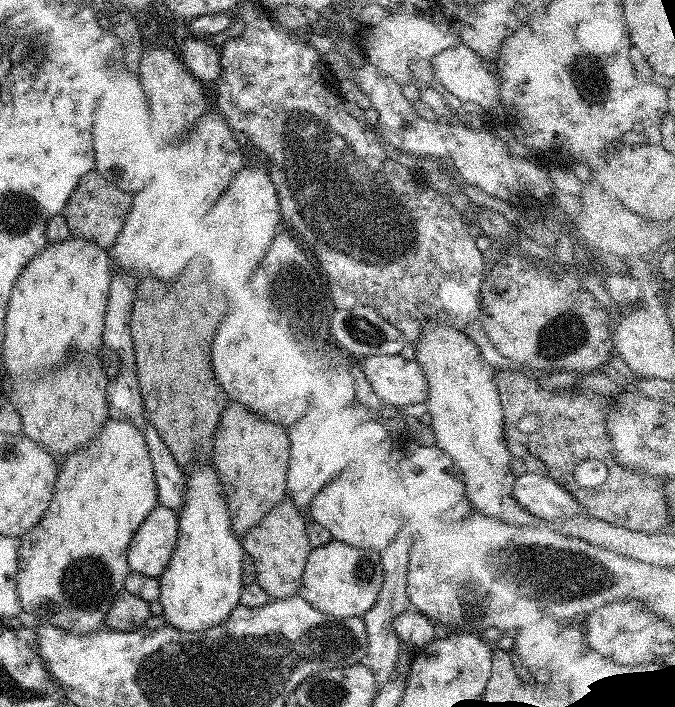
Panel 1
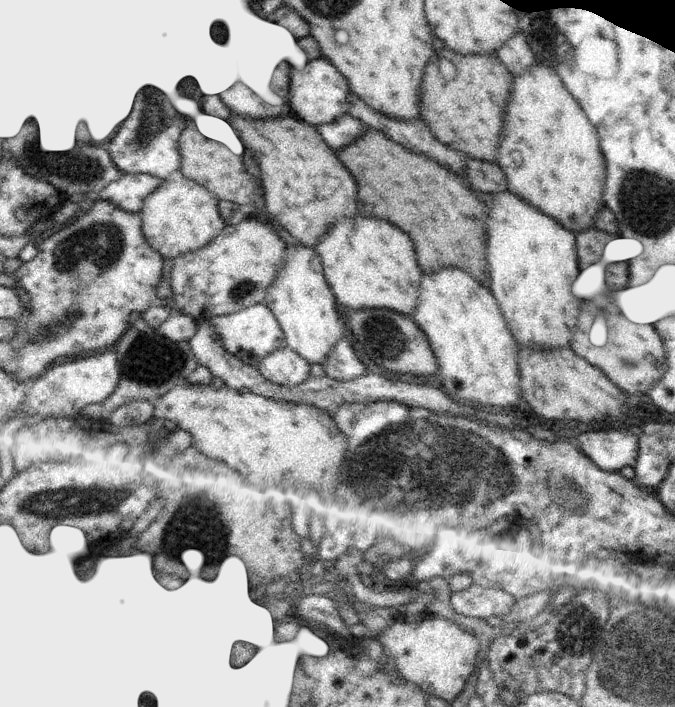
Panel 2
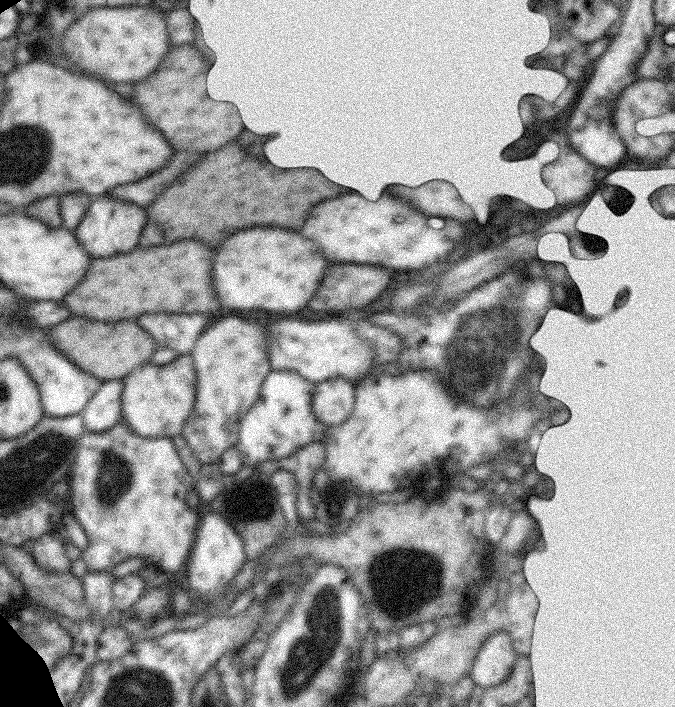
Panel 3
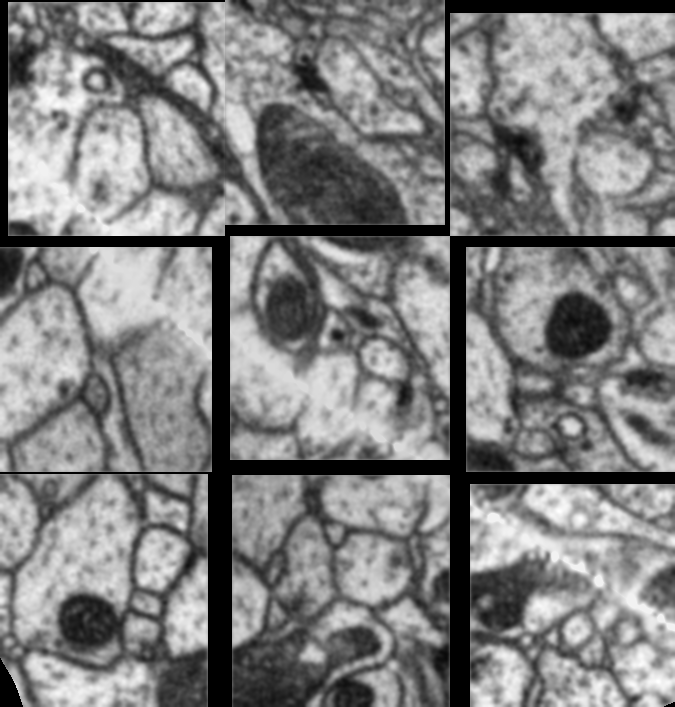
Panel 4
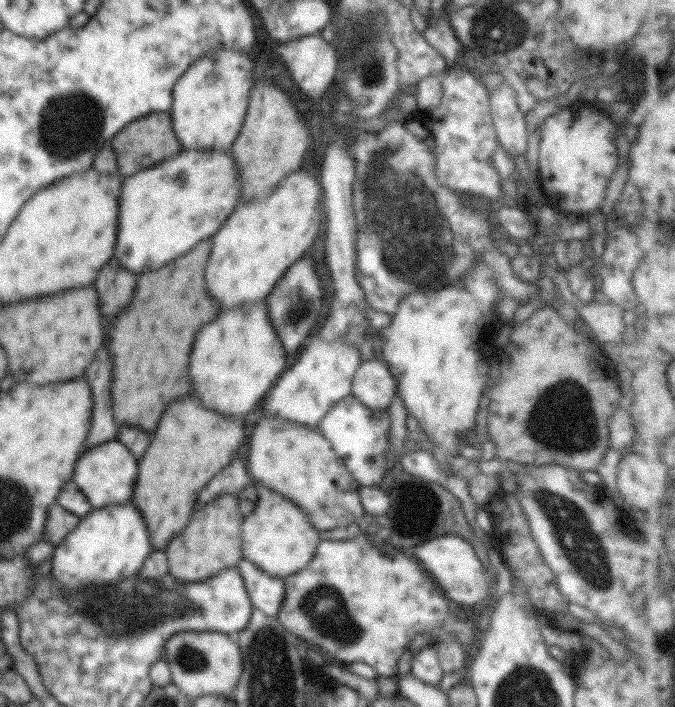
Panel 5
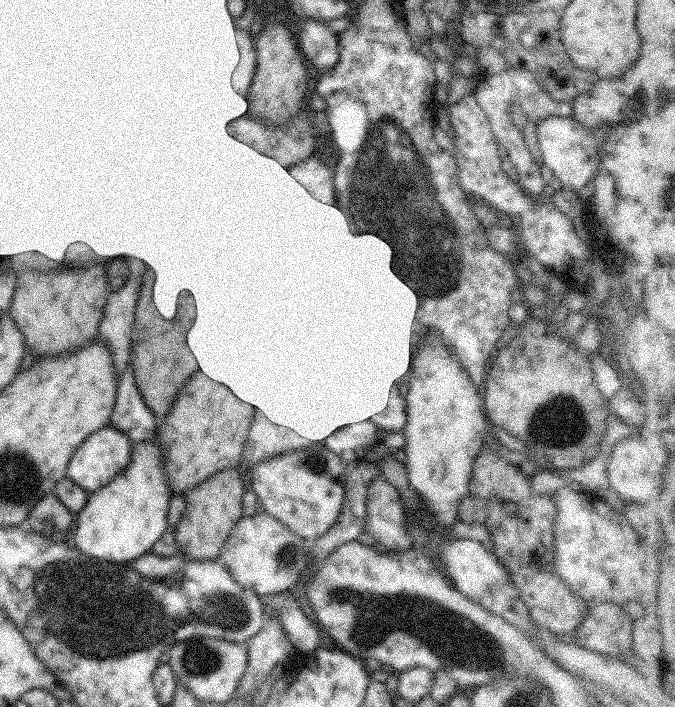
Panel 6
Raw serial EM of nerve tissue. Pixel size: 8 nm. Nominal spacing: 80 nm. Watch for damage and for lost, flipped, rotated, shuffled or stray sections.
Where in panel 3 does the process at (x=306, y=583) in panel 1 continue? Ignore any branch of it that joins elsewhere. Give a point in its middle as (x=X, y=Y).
(x=156, y=401)

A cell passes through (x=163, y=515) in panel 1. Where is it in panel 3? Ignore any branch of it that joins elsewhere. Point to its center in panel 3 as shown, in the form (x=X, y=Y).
(x=109, y=228)

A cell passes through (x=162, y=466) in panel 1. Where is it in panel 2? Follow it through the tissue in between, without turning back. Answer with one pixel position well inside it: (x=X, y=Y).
(x=339, y=132)

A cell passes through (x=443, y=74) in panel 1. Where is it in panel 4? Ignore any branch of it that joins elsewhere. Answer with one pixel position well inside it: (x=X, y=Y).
(x=458, y=74)

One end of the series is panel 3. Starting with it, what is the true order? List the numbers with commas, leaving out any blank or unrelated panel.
3, 5, 2, 4, 6, 1

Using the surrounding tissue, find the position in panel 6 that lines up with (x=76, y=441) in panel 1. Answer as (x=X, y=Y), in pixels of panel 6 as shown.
(x=60, y=334)

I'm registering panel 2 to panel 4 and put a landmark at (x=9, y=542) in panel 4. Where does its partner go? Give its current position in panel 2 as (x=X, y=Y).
(x=448, y=7)

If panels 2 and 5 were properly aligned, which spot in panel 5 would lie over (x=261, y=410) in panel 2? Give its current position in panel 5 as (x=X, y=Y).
(x=418, y=393)

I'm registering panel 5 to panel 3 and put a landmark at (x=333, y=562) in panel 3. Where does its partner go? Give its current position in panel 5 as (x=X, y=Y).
(x=512, y=468)

